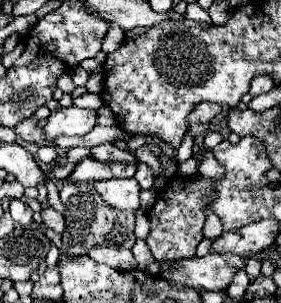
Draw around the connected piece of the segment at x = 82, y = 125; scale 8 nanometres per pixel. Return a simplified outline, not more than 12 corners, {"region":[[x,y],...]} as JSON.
{"region":[[70,105],[50,113],[44,131],[86,135],[98,111]]}

